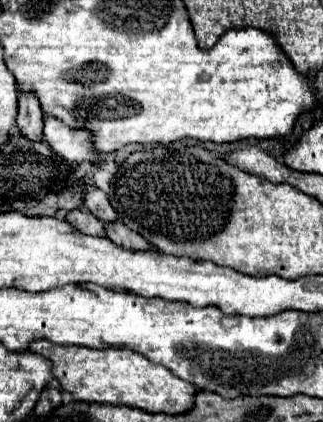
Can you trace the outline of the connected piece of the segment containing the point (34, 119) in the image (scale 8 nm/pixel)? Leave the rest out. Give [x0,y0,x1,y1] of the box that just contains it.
[18,91,44,141]

